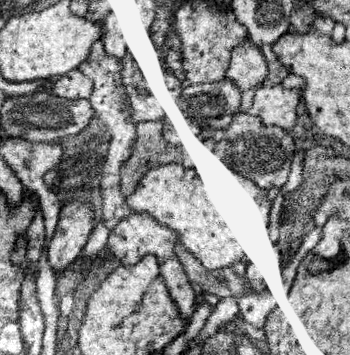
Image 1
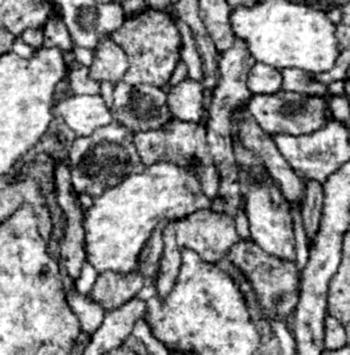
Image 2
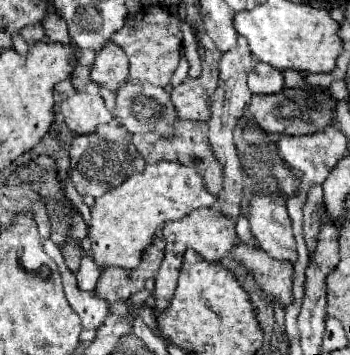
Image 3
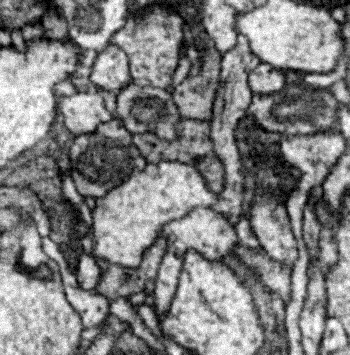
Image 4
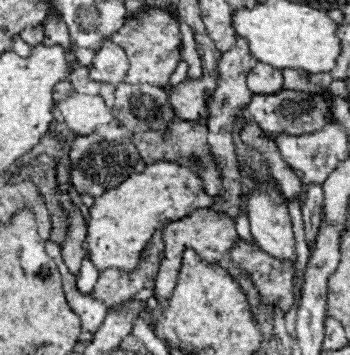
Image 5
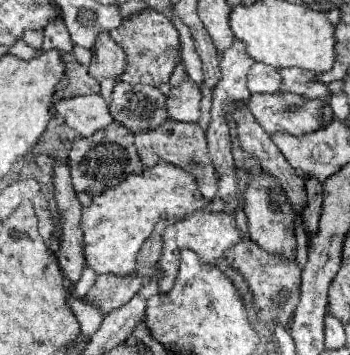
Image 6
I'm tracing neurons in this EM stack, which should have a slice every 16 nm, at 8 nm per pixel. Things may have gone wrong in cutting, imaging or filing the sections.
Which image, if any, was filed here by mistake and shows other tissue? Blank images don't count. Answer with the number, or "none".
none

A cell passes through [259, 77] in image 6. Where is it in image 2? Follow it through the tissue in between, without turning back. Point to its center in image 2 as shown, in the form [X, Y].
[264, 79]

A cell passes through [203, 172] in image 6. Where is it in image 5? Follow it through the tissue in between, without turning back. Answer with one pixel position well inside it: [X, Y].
[187, 146]

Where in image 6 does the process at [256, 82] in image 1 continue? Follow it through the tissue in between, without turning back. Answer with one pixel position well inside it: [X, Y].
[109, 63]

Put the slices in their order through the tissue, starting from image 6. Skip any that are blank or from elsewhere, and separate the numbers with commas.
6, 2, 5, 3, 4, 1

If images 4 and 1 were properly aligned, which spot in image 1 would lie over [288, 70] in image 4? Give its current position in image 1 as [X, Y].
[50, 78]

